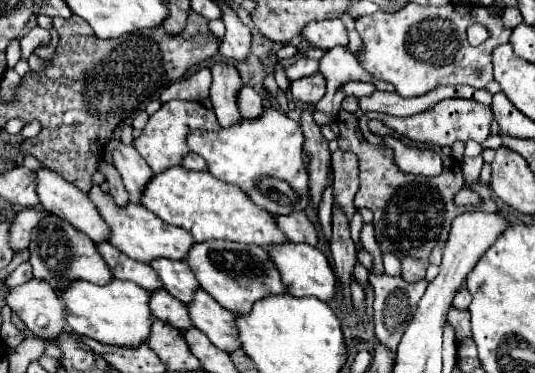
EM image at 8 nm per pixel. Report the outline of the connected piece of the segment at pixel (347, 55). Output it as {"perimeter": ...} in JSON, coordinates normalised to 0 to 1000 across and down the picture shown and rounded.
{"perimeter":[[[630,126],[630,131],[619,131],[615,142],[607,142],[607,153],[596,158],[596,185],[600,185],[600,196],[611,212],[611,249],[589,282],[589,292],[600,298],[600,303],[607,303],[607,308],[615,308],[622,298],[619,265],[622,265],[626,239],[637,223],[645,223],[649,212],[656,212],[656,217],[690,217],[708,244],[735,244],[731,228],[723,228],[720,217],[697,212],[679,180],[671,180],[671,169],[667,169],[664,147],[652,137],[652,126]]]}

